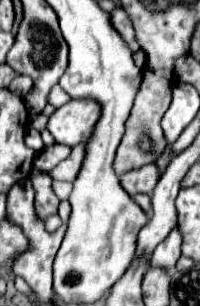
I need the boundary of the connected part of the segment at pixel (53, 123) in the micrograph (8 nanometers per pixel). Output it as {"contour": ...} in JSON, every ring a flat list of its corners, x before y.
{"contour":[[71,99,49,117,47,129,57,143,75,147,93,135,97,119,99,103,95,99]]}

